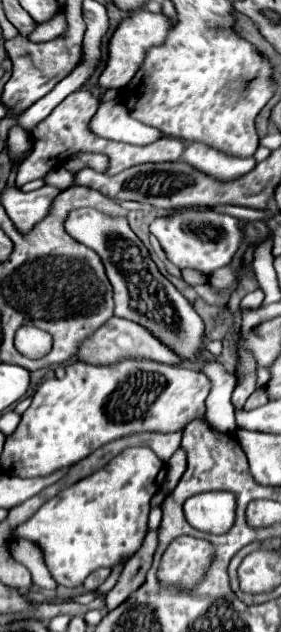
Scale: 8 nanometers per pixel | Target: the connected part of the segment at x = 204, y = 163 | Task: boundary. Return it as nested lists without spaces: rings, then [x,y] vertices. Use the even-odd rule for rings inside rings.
[[[192,142],[186,146],[186,152],[182,154],[182,160],[190,166],[202,170],[204,174],[214,176],[216,180],[234,180],[242,174],[250,172],[256,166],[256,160],[250,158],[238,158],[228,156],[216,148],[210,148],[200,142]]]

